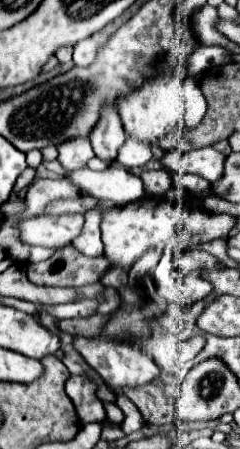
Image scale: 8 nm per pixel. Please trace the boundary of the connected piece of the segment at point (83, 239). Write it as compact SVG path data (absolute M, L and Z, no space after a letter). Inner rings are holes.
M83 229L83 235L77 241L73 241L73 247L83 255L103 255L101 229Z

